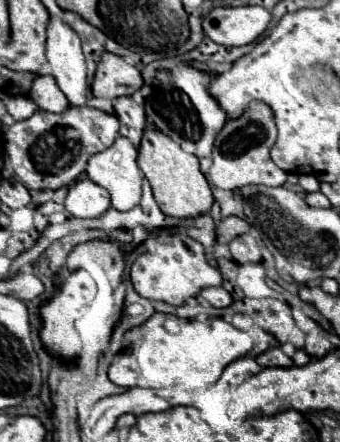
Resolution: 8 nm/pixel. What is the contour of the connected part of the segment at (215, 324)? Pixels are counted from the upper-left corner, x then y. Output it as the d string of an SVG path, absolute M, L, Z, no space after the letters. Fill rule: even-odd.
M154 313L140 327L126 331L128 349L132 353L118 355L108 371L112 383L120 387L150 387L164 389L174 385L208 385L218 381L226 365L252 351L254 341L246 331L240 331L220 317L208 317L204 321L178 319L166 313ZM166 321L176 321L176 331L166 329Z

